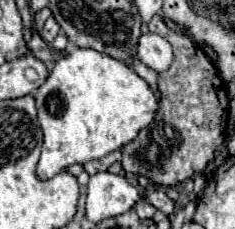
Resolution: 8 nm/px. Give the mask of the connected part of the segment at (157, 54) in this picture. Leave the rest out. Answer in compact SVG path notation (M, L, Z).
M155 33L141 35L139 47L137 47L137 57L147 67L151 67L157 73L167 71L169 65L171 65L171 61L173 61L173 53L171 53L169 43L163 37L155 35Z

